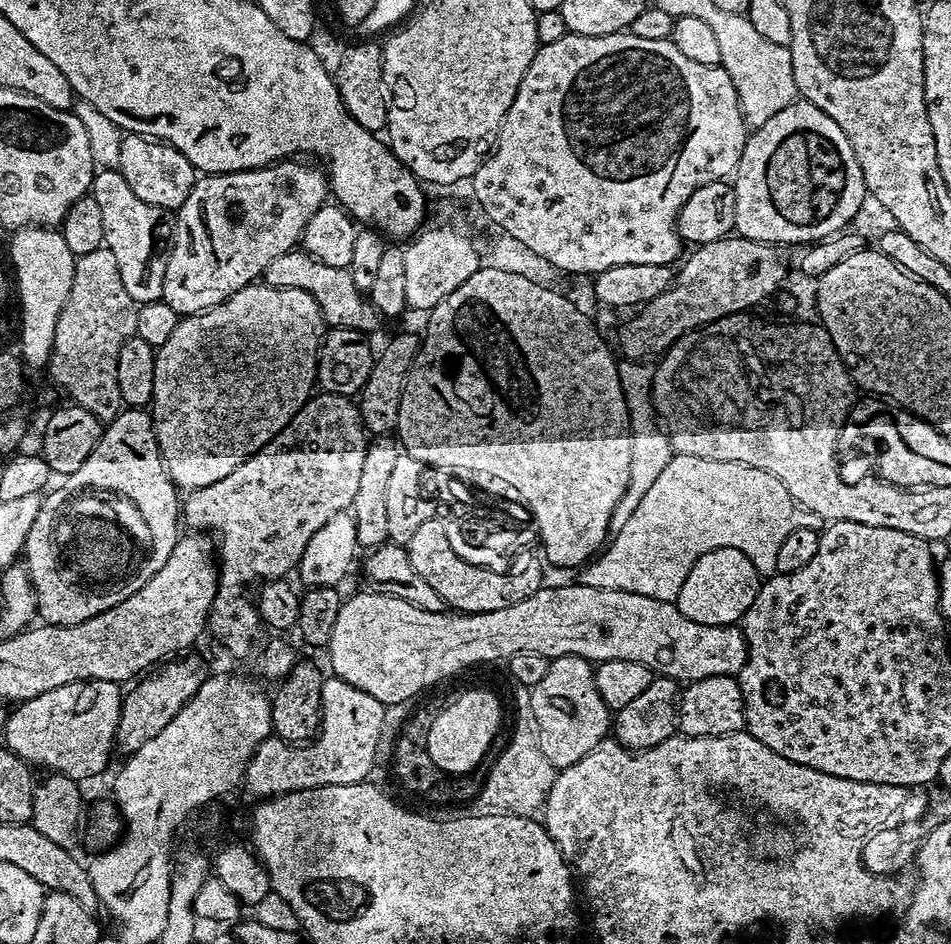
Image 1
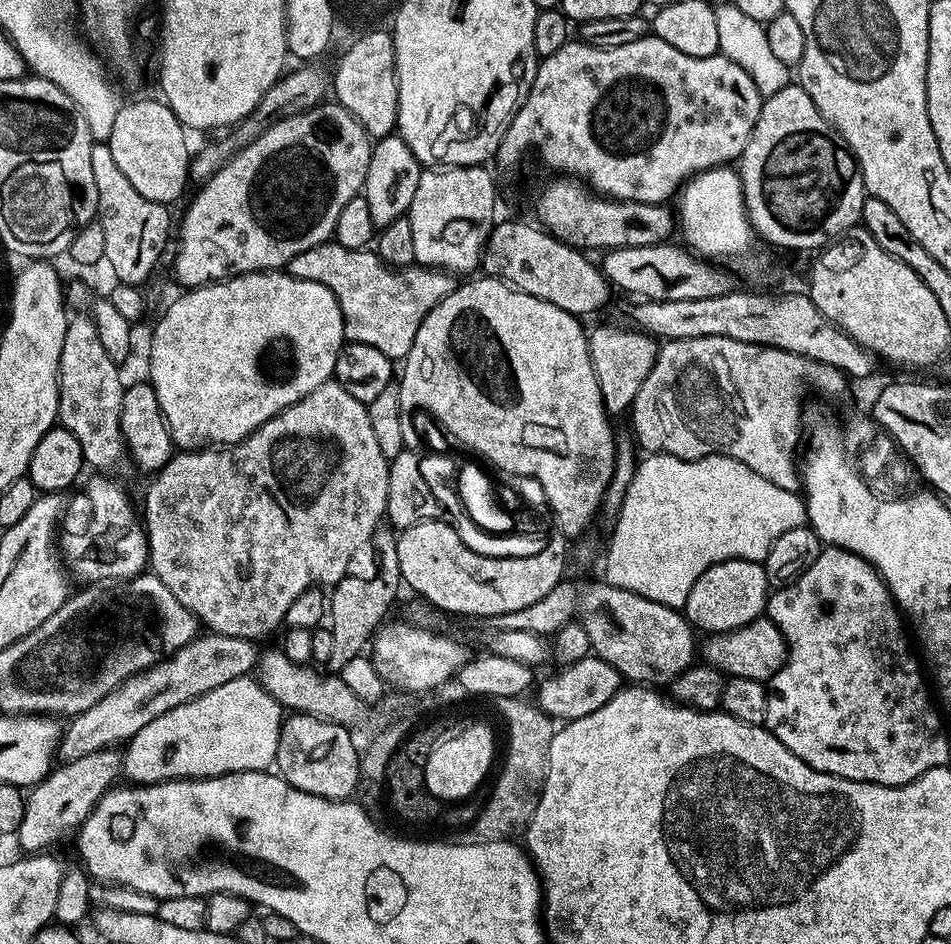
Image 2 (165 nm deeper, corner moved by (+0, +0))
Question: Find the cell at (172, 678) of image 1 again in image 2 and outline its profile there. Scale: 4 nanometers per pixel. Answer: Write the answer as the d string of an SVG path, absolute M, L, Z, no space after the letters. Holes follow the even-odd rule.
M103 748L94 754L61 763L27 793L20 827L14 833L25 853L40 854L56 844L67 832L75 833L84 819L95 810L108 789L122 776L122 756L116 748Z

